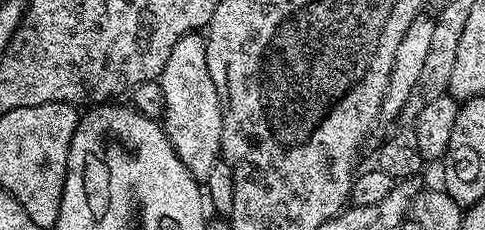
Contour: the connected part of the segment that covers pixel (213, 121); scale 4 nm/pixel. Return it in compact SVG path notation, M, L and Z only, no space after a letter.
M192 32L173 44L173 52L157 79L163 93L161 125L177 152L181 164L197 180L209 176L213 164L220 161L223 149L223 103L209 76L207 43L204 35Z

